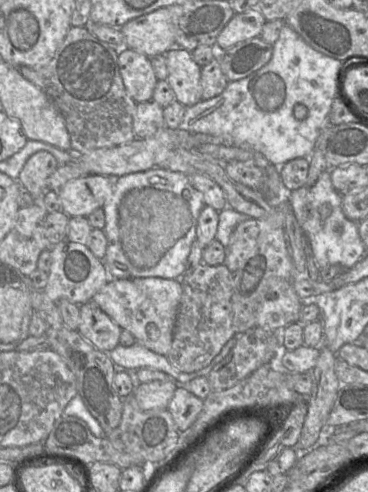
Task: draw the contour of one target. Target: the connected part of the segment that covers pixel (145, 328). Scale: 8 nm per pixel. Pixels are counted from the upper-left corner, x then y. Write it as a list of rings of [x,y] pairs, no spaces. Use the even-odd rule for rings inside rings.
[[[160,277],[109,279],[94,295],[92,301],[98,305],[122,330],[128,330],[136,342],[149,350],[166,356],[172,346],[173,331],[177,311],[182,296],[180,279],[164,279]]]

